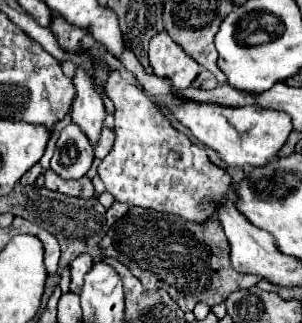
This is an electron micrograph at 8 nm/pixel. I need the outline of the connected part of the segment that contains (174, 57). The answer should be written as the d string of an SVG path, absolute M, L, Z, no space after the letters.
M160 32L150 40L148 60L154 74L168 78L174 90L188 88L200 74L200 66L194 58L190 58L166 32Z

